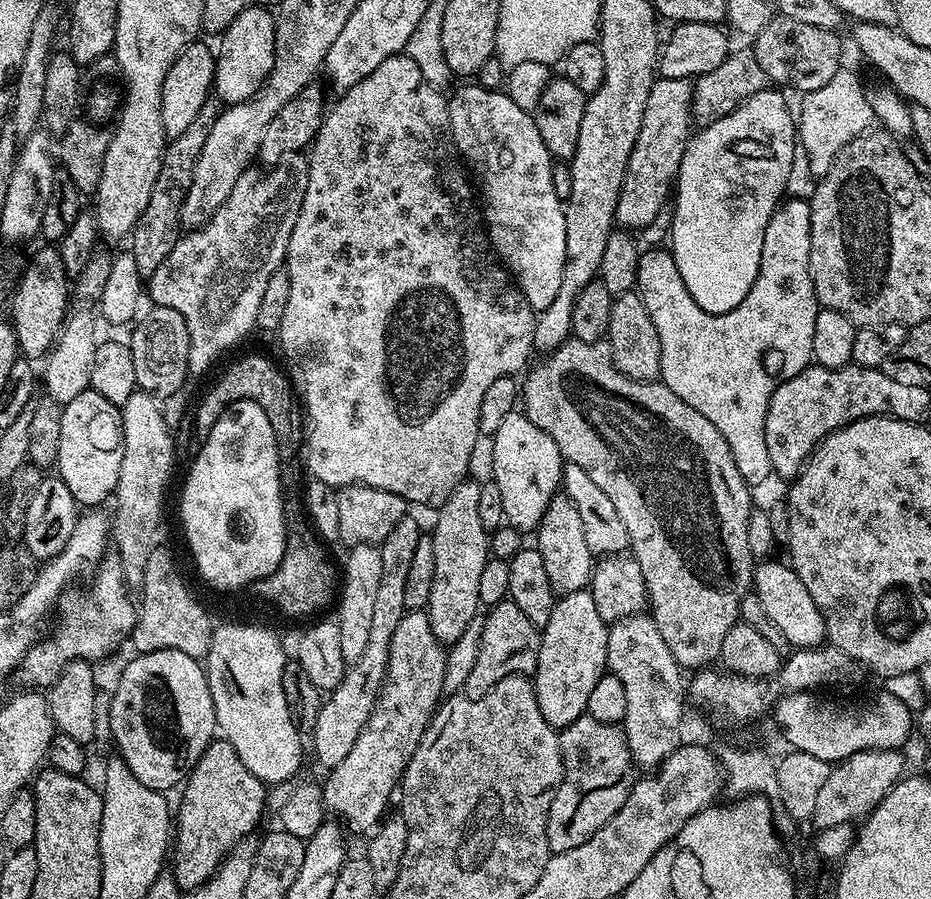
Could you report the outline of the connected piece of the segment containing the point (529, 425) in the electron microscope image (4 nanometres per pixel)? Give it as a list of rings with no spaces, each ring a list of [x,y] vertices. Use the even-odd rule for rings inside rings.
[[[517,410],[510,414],[510,418],[506,418],[506,422],[502,422],[502,426],[498,426],[496,435],[491,437],[490,447],[490,476],[502,494],[502,510],[507,527],[516,528],[522,534],[535,533],[546,514],[546,506],[550,506],[562,484],[565,461],[558,446],[554,446],[554,438],[550,438],[550,434],[546,434],[537,424],[530,422],[530,418],[525,416],[523,411]]]

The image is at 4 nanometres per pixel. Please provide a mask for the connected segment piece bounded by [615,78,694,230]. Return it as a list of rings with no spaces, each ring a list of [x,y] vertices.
[[[658,78],[652,84],[652,89],[650,90],[650,98],[646,98],[646,110],[642,114],[642,126],[638,130],[638,138],[634,142],[634,150],[630,154],[630,162],[626,166],[626,178],[622,182],[622,190],[620,191],[620,197],[618,198],[618,204],[616,206],[616,219],[615,223],[619,225],[621,229],[624,230],[637,230],[643,224],[652,224],[656,220],[656,215],[664,208],[664,203],[669,203],[670,193],[673,191],[676,175],[680,173],[680,163],[682,162],[682,154],[686,150],[690,139],[690,133],[693,131],[694,125],[692,122],[692,80],[679,80],[678,78],[670,78],[665,80],[663,78]]]

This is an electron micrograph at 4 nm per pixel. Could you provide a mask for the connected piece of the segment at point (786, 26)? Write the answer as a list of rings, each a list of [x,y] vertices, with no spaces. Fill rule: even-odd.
[[[777,15],[754,37],[754,51],[758,66],[762,66],[771,83],[772,80],[776,83],[773,85],[784,90],[793,88],[796,94],[803,94],[818,90],[818,86],[826,86],[826,82],[840,72],[840,38],[835,32],[822,30],[822,26],[810,26],[806,22],[794,22],[794,18]]]

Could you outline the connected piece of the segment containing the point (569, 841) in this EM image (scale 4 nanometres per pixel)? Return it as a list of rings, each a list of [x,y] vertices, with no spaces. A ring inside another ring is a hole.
[[[585,714],[559,729],[559,733],[564,777],[554,794],[554,802],[550,802],[546,826],[548,850],[552,854],[574,850],[574,846],[582,846],[582,842],[594,838],[622,810],[634,783],[632,755],[620,724],[598,722],[598,718]]]

